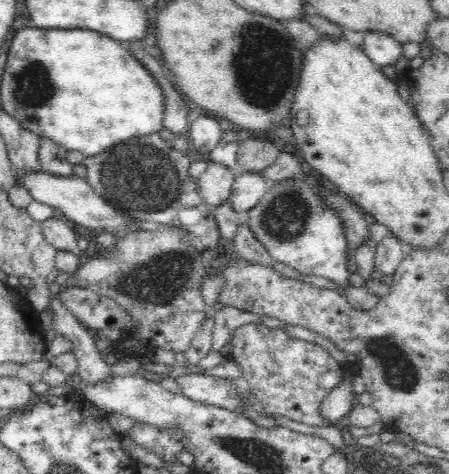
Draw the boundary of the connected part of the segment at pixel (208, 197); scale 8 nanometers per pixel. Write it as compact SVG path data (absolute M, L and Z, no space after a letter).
M207 158L207 168L196 180L197 189L202 200L210 206L217 207L228 202L232 194L235 175L228 167Z

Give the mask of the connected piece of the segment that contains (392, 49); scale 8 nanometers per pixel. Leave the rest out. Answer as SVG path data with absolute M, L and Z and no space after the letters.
M366 32L360 47L378 68L396 64L402 55L402 45L382 32Z

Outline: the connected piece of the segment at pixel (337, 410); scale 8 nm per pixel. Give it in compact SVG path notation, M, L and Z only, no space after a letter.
M342 372L342 380L334 388L330 388L330 392L324 396L321 402L321 413L329 424L345 421L350 412L355 394L352 389L353 377L349 372Z

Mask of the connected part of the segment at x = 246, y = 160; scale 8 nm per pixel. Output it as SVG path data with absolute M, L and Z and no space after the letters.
M256 138L239 140L237 161L242 168L250 172L261 172L267 166L274 164L282 148Z

